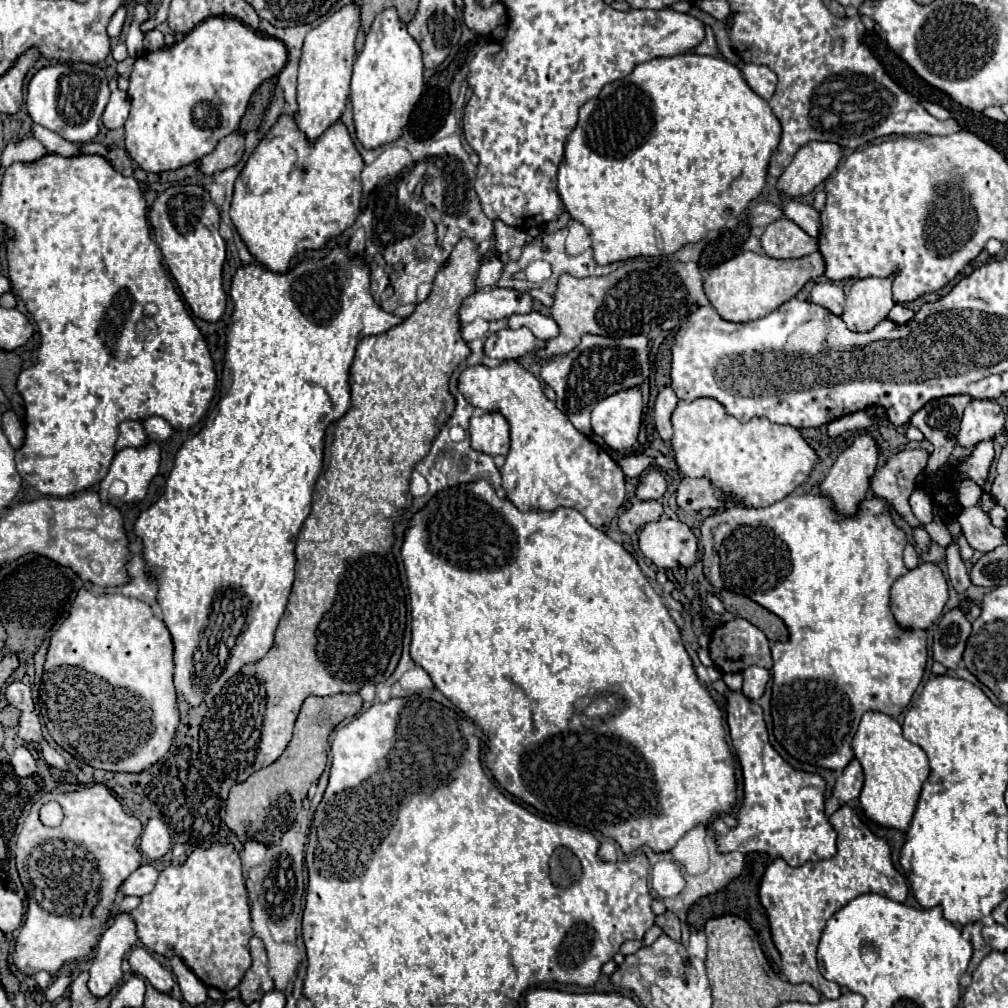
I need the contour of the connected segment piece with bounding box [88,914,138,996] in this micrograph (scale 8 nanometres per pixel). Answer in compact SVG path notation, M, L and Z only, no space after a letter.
M128 914L116 916L116 922L102 936L96 946L96 956L90 966L88 988L96 996L106 996L122 980L120 962L126 952L138 942L136 926Z

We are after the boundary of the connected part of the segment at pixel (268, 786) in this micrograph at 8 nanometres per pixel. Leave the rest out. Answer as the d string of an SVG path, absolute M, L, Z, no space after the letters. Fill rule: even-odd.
M358 694L328 698L310 696L308 700L304 700L296 720L294 736L288 748L284 750L284 756L280 756L276 764L254 772L244 784L234 784L230 790L230 796L226 800L224 822L242 844L248 840L256 840L266 846L280 844L284 832L294 824L294 818L300 812L302 800L306 798L310 786L316 784L324 772L330 732L338 726L338 722L356 716L360 708L362 700Z

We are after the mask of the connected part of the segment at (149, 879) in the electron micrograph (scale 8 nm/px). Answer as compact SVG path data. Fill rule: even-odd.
M144 864L136 872L132 872L132 876L128 876L128 880L124 880L120 890L124 896L144 896L154 890L156 880L158 880L156 868L150 864Z

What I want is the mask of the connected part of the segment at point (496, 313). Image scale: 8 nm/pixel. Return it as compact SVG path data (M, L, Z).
M480 288L462 302L458 314L460 324L466 326L476 318L490 322L508 318L512 314L526 314L530 310L532 298L526 292L518 292L512 288Z

